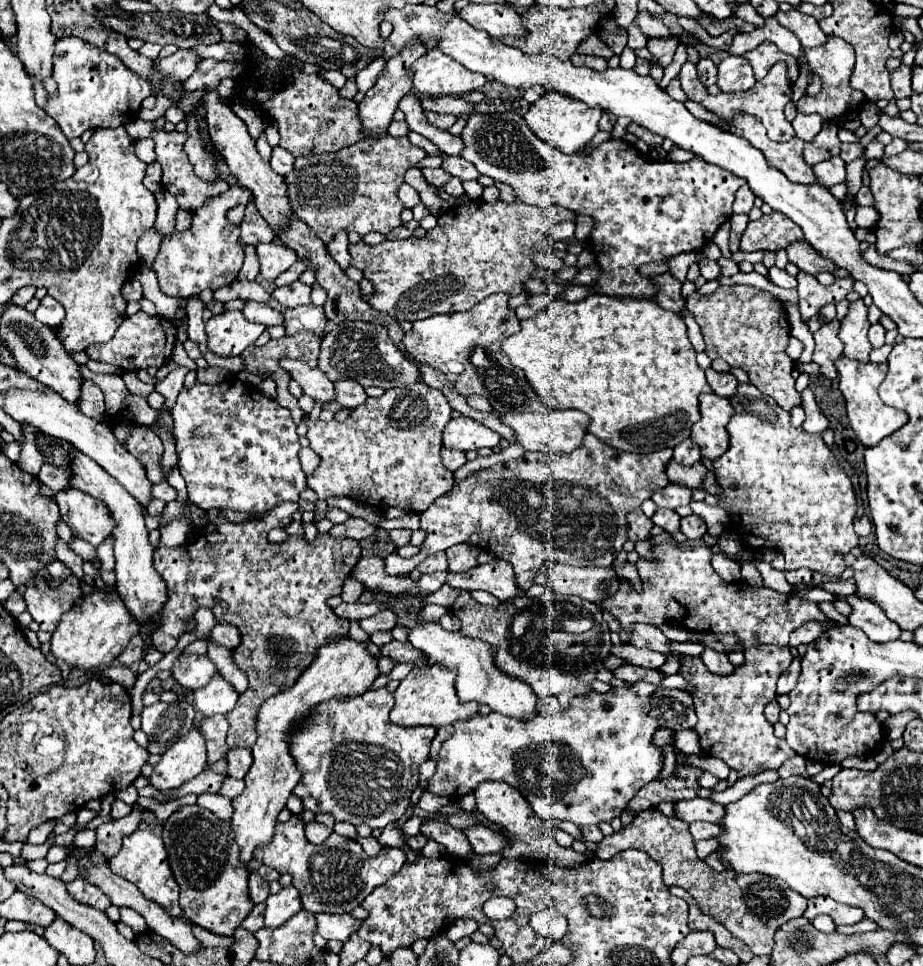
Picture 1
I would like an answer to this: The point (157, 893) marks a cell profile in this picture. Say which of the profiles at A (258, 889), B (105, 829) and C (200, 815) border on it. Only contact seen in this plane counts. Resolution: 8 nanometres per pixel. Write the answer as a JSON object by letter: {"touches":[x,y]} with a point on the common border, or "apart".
{"A":"apart","B":{"touches":[129,834]},"C":{"touches":[170,868]}}

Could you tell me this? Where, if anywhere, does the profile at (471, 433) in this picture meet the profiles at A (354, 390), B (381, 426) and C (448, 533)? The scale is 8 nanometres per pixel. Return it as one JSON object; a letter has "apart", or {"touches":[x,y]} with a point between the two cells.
{"A":"apart","B":{"touches":[441,432]},"C":"apart"}

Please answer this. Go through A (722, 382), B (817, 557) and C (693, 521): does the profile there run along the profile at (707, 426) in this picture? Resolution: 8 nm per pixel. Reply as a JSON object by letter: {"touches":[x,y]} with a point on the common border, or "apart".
{"A":{"touches":[719,395]},"B":{"touches":[727,429]},"C":"apart"}

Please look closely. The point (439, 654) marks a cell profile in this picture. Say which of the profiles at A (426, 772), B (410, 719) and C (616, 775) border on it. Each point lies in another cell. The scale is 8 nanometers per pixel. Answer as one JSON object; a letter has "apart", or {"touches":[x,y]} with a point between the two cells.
{"A":"apart","B":{"touches":[454,683]},"C":{"touches":[518,718]}}

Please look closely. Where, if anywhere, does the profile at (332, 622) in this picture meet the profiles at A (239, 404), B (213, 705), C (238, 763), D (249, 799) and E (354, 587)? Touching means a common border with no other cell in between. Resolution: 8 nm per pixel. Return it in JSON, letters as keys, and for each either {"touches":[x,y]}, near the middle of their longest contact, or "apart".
{"A":{"touches":[202,508]},"B":{"touches":[235,706]},"C":{"touches":[239,747]},"D":{"touches":[290,686]},"E":{"touches":[342,586]}}

